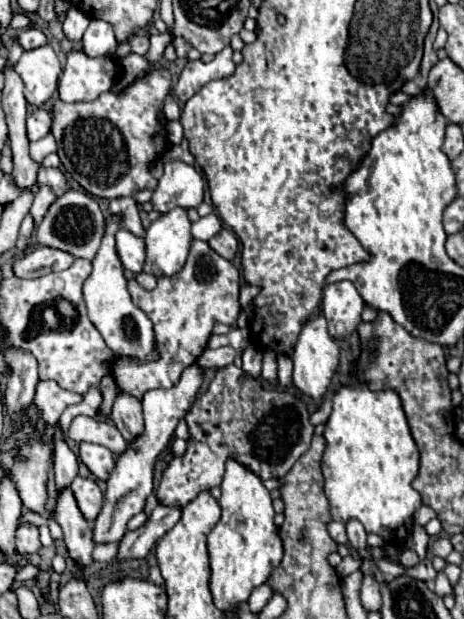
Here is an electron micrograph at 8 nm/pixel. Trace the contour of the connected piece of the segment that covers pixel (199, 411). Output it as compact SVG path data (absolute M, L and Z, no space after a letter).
M229 365L225 369L219 369L209 383L209 389L197 397L185 415L187 427L189 427L189 441L187 451L181 457L173 457L167 469L163 471L163 479L157 487L157 499L161 505L169 507L185 507L189 501L197 497L199 491L211 489L215 485L221 485L225 463L229 459L235 459L249 471L253 471L259 479L271 479L271 477L283 477L289 473L289 469L295 465L295 461L309 449L311 437L313 437L313 425L311 425L311 413L309 405L303 397L297 397L295 393L287 389L263 389L261 383L251 377L249 373L237 373L235 365Z

